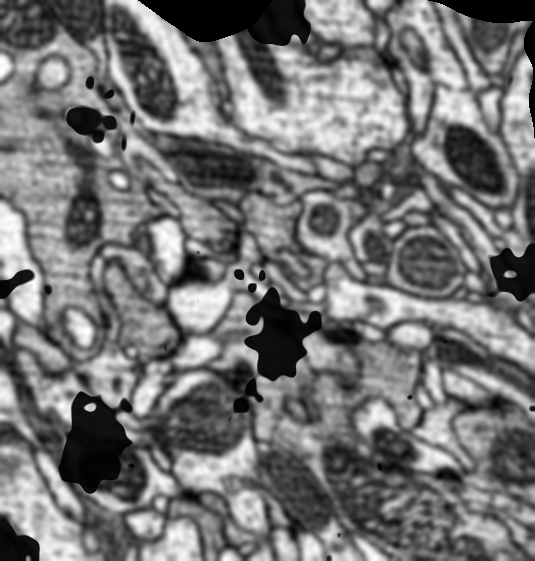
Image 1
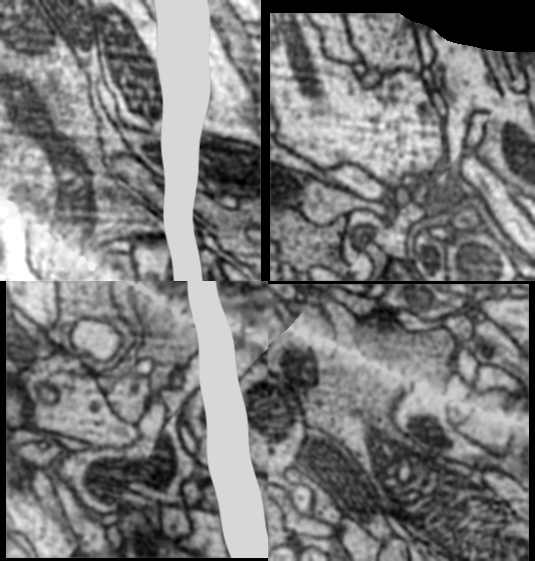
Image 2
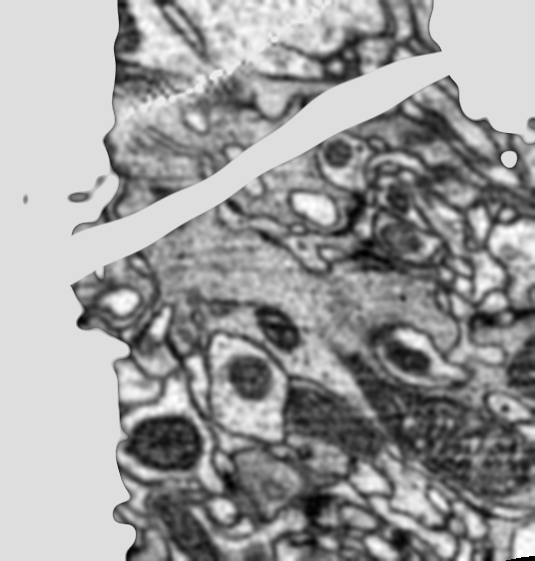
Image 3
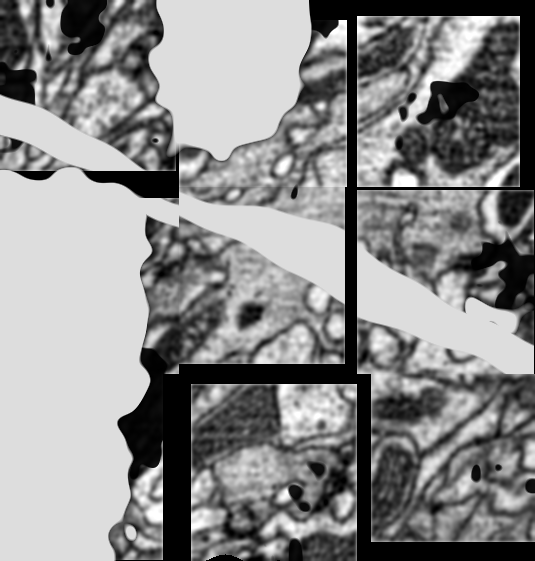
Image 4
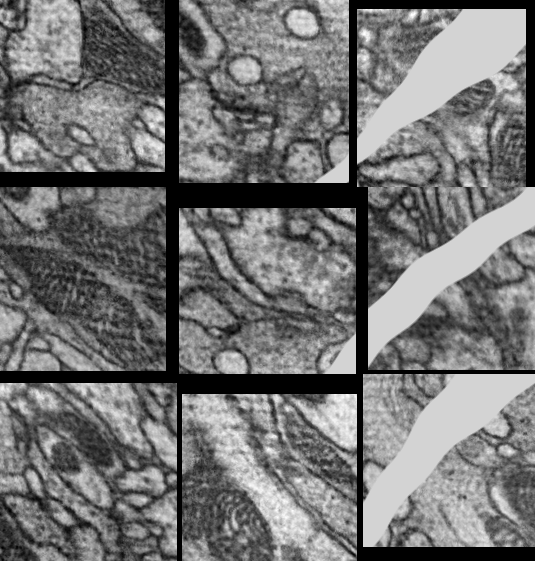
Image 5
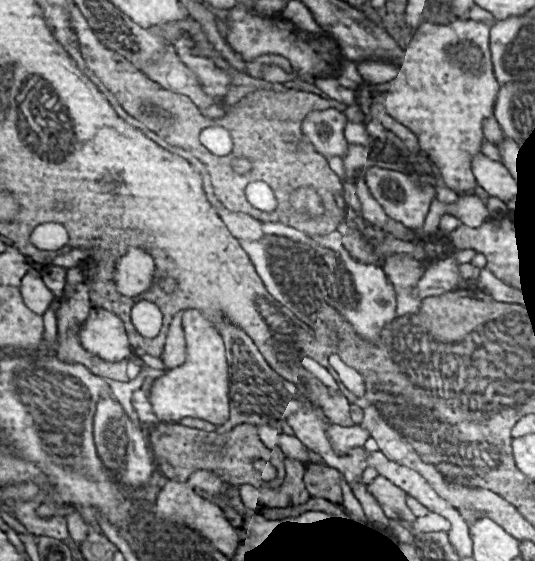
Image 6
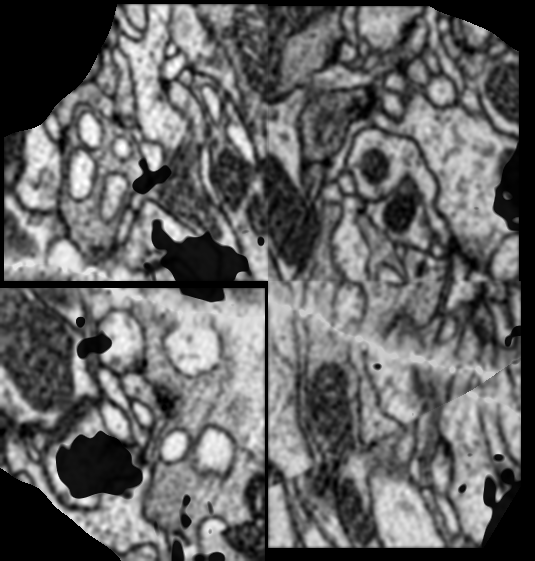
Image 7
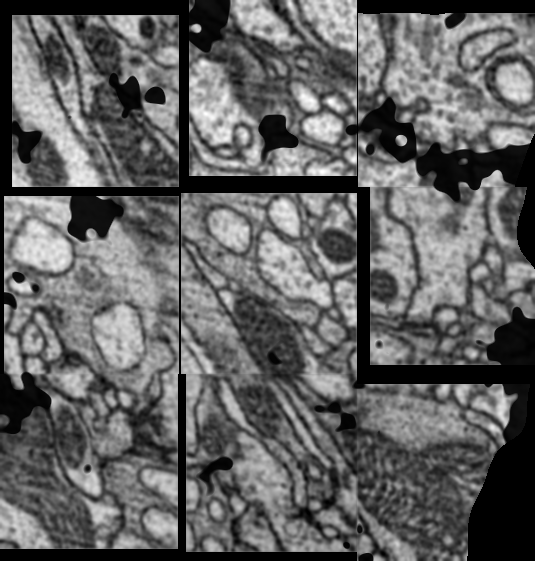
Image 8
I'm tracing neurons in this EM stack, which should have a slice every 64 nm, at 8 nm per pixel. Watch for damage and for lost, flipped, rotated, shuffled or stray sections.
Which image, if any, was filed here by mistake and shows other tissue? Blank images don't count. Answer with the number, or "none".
none

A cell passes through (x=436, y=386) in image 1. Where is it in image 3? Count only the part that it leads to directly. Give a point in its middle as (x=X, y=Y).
(x=464, y=285)

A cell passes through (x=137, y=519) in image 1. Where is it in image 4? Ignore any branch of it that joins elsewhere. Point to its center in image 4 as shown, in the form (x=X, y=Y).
(x=341, y=503)

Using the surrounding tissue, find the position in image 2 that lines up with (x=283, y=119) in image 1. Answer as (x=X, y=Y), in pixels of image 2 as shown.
(x=330, y=140)

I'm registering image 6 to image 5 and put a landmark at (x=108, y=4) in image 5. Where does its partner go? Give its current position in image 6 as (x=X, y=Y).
(x=256, y=346)

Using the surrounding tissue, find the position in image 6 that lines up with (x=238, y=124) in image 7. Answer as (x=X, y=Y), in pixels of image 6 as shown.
(x=346, y=347)

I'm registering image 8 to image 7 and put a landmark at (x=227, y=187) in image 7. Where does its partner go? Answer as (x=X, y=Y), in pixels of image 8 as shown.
(x=253, y=403)

